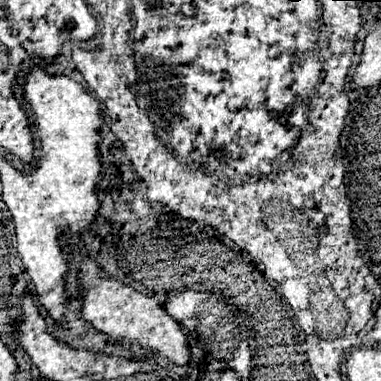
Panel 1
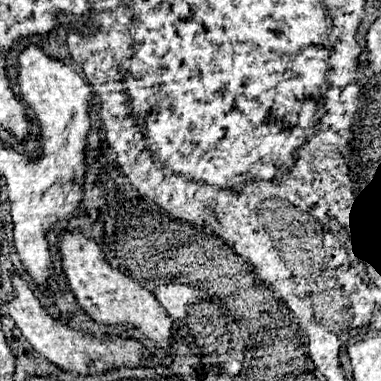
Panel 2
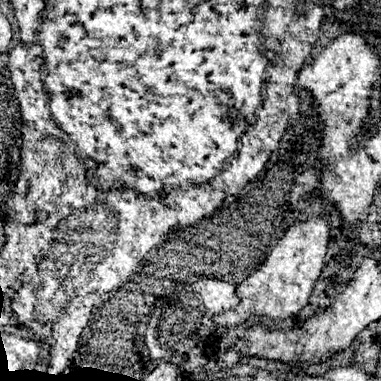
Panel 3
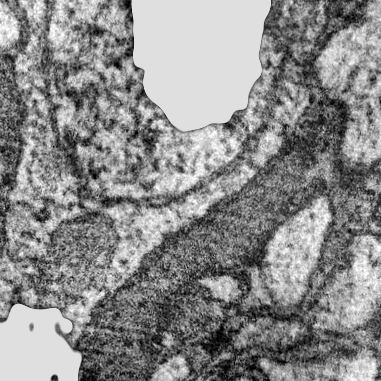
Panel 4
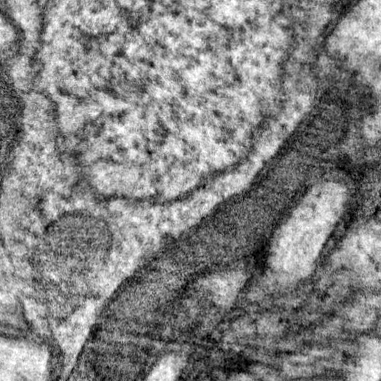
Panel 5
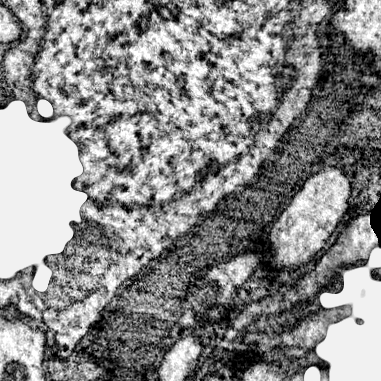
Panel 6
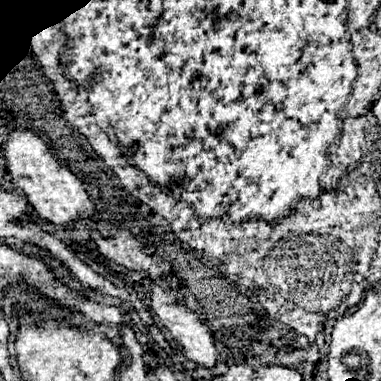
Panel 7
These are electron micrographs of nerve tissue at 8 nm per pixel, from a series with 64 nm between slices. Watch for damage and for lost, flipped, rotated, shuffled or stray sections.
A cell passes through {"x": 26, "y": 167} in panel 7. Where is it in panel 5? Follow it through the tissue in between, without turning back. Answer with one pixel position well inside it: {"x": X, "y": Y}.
{"x": 294, "y": 247}

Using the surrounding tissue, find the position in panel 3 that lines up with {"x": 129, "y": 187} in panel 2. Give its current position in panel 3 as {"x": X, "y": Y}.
{"x": 249, "y": 189}

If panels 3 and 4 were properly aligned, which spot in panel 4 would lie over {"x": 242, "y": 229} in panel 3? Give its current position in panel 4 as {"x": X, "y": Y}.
{"x": 237, "y": 227}

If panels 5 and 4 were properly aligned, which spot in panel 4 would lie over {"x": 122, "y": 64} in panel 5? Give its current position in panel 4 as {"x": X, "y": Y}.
{"x": 127, "y": 67}

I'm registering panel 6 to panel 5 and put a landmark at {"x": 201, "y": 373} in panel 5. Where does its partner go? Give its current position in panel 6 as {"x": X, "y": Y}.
{"x": 210, "y": 372}

